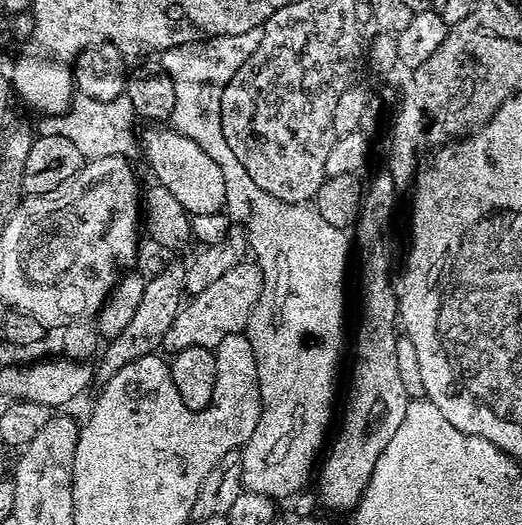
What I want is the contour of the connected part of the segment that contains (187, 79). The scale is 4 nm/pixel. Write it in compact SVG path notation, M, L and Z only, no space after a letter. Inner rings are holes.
M260 27L244 31L240 35L208 37L191 41L189 45L165 49L160 55L160 61L161 68L172 79L172 87L176 93L174 110L170 116L172 128L180 135L194 140L205 155L220 167L220 175L223 176L224 213L246 234L249 252L262 272L266 301L278 301L278 309L282 309L282 313L278 313L278 325L282 325L282 329L270 329L266 337L254 337L254 344L250 346L252 351L258 349L254 356L256 363L262 361L262 372L258 374L258 386L262 396L262 414L258 416L258 420L262 423L262 429L252 431L252 439L244 446L246 454L242 457L242 465L240 464L243 486L251 494L277 499L276 497L290 497L293 493L300 492L309 481L311 484L316 473L316 462L323 452L322 444L326 441L326 432L330 429L330 420L334 417L334 388L338 385L338 368L342 365L342 352L345 349L347 352L348 349L346 260L350 257L350 245L346 242L347 234L332 227L332 223L324 223L317 208L309 204L284 203L256 187L256 183L248 179L248 171L244 171L240 159L232 155L232 147L228 147L224 139L220 127L220 95L232 75L244 63L244 59L248 59L248 55L256 51L260 39L264 39L264 31ZM286 305L290 305L294 313L286 313Z

